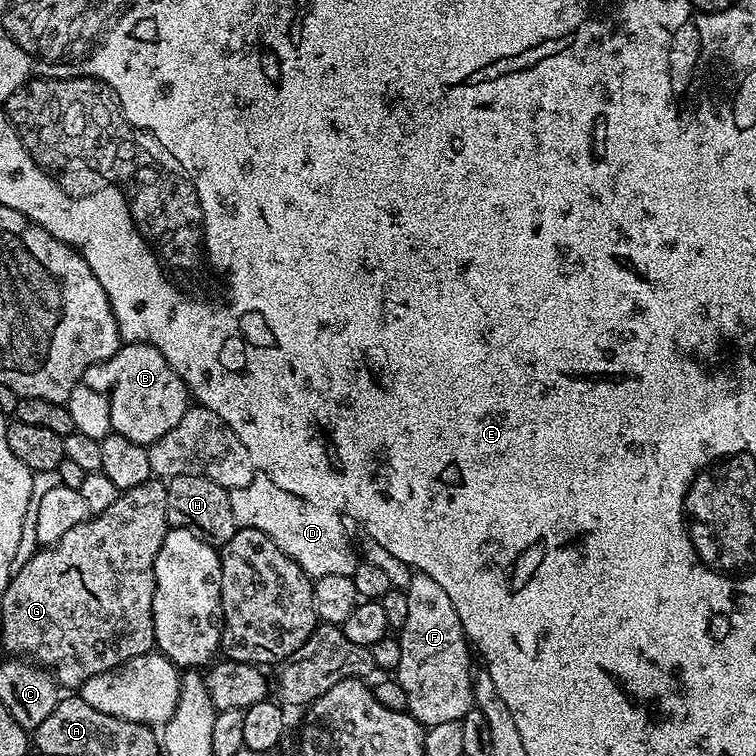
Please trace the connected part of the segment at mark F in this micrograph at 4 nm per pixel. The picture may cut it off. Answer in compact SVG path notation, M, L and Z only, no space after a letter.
M423 574L413 575L413 580L406 584L406 591L408 594L407 605L409 606L409 613L406 617L406 624L403 628L399 629L398 639L402 646L402 659L398 662L394 678L402 686L402 690L406 690L406 702L408 703L407 713L413 716L414 719L425 726L431 726L438 722L454 722L455 720L463 721L466 713L474 707L472 699L472 677L474 675L474 667L472 668L472 656L474 660L474 652L470 647L468 638L464 634L464 627L458 618L458 610L454 610L454 602L450 602L450 597L446 595L446 590L442 590L442 586L438 586L438 582L434 582L434 578Z

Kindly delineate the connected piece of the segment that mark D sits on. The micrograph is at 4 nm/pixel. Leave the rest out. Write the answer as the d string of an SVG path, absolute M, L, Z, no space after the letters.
M258 474L252 479L249 486L231 489L228 496L239 527L262 530L284 554L298 562L304 572L314 580L318 577L329 577L330 574L352 576L360 563L357 549L354 550L348 536L347 521L328 505L314 504L308 499L298 498L297 495L274 485L268 476L263 474Z

